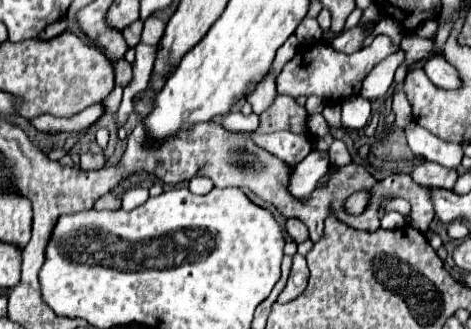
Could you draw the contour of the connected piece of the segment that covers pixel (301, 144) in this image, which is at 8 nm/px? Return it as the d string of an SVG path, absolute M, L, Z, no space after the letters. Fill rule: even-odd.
M276 131L270 135L252 135L252 141L264 151L276 155L288 167L296 167L310 151L312 139L306 135L296 135L292 131Z

